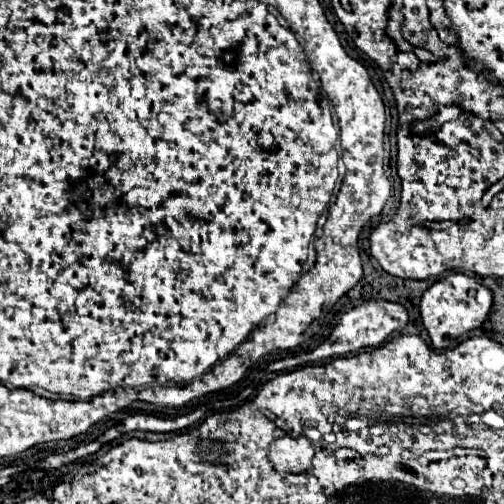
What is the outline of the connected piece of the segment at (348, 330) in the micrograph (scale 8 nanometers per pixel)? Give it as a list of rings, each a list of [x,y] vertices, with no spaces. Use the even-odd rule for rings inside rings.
[[[363,301],[361,305],[353,307],[351,311],[343,313],[339,325],[335,325],[335,329],[331,331],[329,339],[325,343],[321,343],[315,351],[307,353],[307,361],[321,361],[327,357],[335,357],[335,355],[349,355],[349,353],[357,353],[359,349],[365,347],[379,347],[383,341],[387,341],[387,337],[393,331],[399,331],[407,325],[409,315],[407,309],[401,303],[391,303],[391,301]]]

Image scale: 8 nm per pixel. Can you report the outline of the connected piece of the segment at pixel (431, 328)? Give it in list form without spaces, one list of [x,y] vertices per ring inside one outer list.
[[[451,273],[435,281],[421,297],[421,319],[425,329],[429,331],[431,343],[437,349],[447,349],[457,341],[457,337],[481,327],[489,317],[491,309],[493,293],[485,285],[477,283],[473,277],[467,277],[463,273]]]

